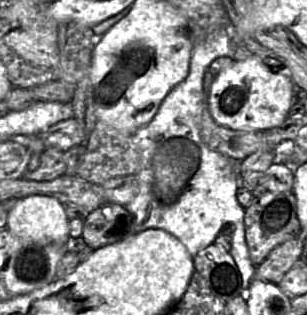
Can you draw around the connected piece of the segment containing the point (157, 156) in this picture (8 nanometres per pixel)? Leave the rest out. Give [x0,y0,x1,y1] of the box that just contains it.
[124,19,256,295]

